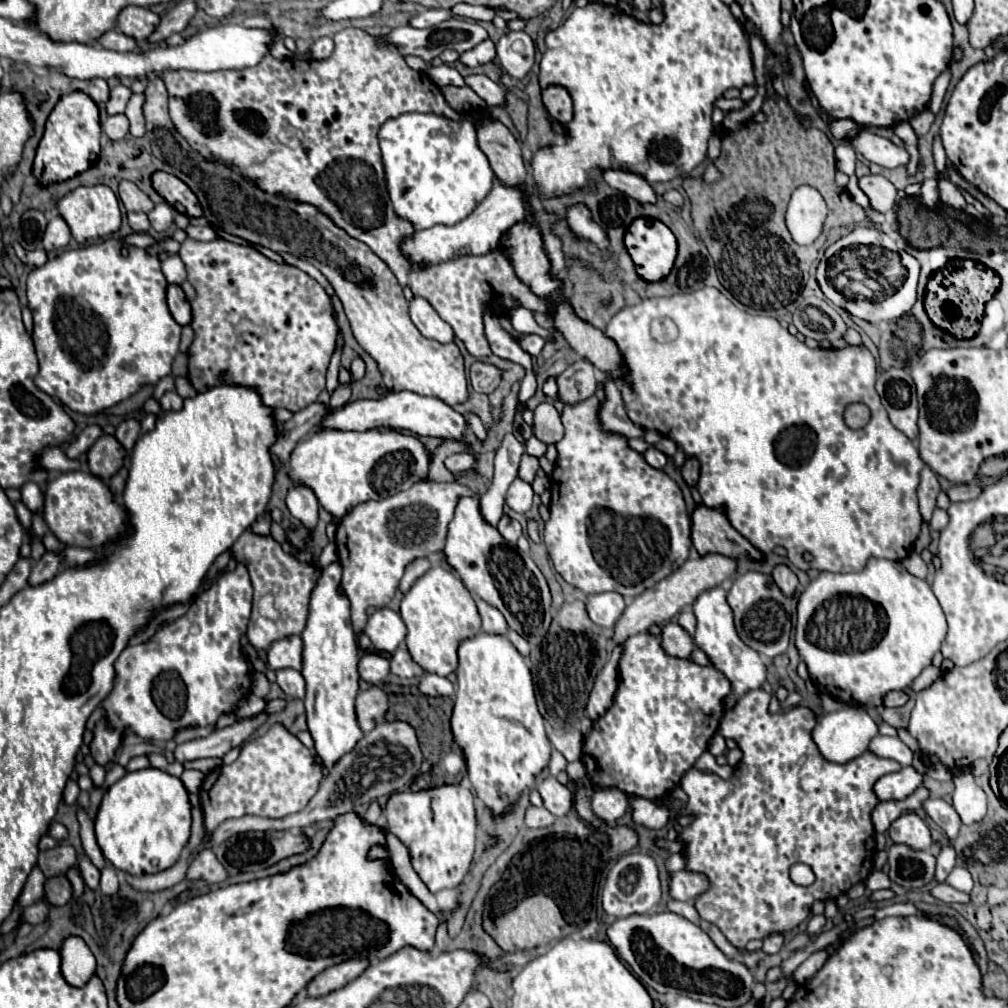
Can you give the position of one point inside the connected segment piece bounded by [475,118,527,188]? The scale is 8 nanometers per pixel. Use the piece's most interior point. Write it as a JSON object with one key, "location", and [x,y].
{"location":[504,154]}

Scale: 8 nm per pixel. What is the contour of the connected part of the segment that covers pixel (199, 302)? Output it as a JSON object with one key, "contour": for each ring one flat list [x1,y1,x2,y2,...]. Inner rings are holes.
{"contour":[[185,238,179,248,179,256,187,268,187,280,197,292,191,302,191,328,195,330,195,340,189,348,189,380,193,388,197,392,207,392,219,384,245,386,253,388,265,406,287,408,289,412,299,412,313,404,325,390,327,368,339,340,339,324,323,286,291,264,269,260,251,244,235,244,225,238,209,242],[241,320,249,320,263,328,263,336,249,332,239,336,235,328]]}

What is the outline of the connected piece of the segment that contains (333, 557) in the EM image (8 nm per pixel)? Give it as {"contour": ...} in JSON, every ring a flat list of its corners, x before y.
{"contour":[[327,544,327,546,323,548,321,556,319,556,319,564,321,564,321,566,327,566,327,564,337,562,337,560,339,560,339,556,337,556,337,546,335,546,335,544]]}

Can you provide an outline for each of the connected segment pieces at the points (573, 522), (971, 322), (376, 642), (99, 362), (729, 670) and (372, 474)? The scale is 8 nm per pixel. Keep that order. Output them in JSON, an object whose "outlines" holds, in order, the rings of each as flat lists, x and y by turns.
{"outlines":[[[601,384,597,392,575,406,565,406,561,422,565,436,557,442,557,462,551,474,551,516,545,524,545,544,555,570,565,582,585,594,617,592,625,598,639,596,655,582,677,570,691,552,691,520,679,486,661,470,651,468,645,458,627,446,627,438,607,434,597,420,599,402,603,400]],[[951,260,941,272,937,272,929,280,925,294,927,316,937,328,949,332,955,338,973,338,981,328,985,304,995,296,999,286,999,274,987,268,985,264,973,260]],[[381,608,369,616,365,634,371,638,375,650,391,654,403,644,407,628,395,610]],[[107,238,95,244,89,244,85,248,77,248,77,250,67,250,61,256,57,256,55,260,49,260,45,266,35,268,29,278,27,278,27,298,29,298,29,310,33,314,33,342,35,342,35,350,37,350,37,358,39,358,39,374,35,376,35,384,49,394,51,398,59,400,61,404,65,404,67,408,71,408,73,412,81,412,81,414,97,414,105,408,111,408,115,404,119,404,121,400,133,396,135,392,139,392,143,386,155,386,161,378,171,374,171,366,173,360,179,352,179,340,181,340,181,326,173,320,169,306,167,306,167,280,161,272,161,264,159,258,149,256,143,248,135,248,131,246,127,256,121,254,121,242,115,238]],[[715,586,711,590,705,590,703,594,697,596,697,600,693,602,693,612,697,618,697,632,695,632,695,644,713,660,713,666,717,670,721,670,729,682,731,682,731,694,727,696,725,706,731,708,735,706,735,702,749,690,753,688,761,688,761,684,765,682,765,664,761,662,759,654,755,654,755,650,751,650,735,632,733,626,733,612,727,604,725,598,725,590,721,586]],[[319,430,295,446,289,478,311,488,319,504,331,516,341,520,361,502,389,498,411,488,419,478,427,478,427,466,429,454,411,434,401,434,397,430]]]}

